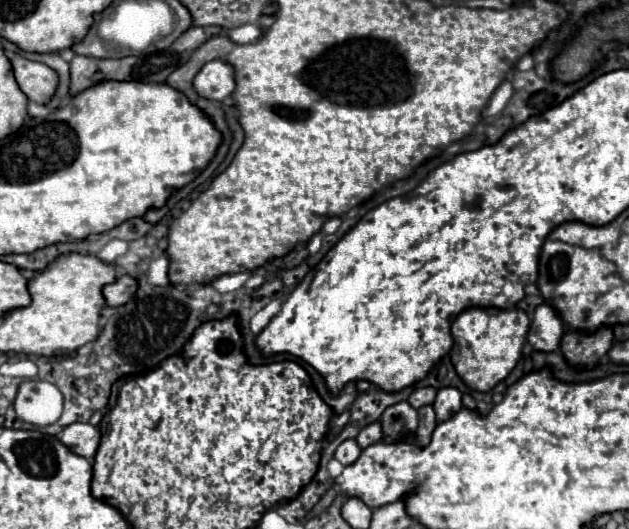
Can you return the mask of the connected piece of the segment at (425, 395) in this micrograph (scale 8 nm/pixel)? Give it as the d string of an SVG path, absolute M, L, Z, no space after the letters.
M418 388L418 390L414 390L414 392L410 394L408 404L418 410L418 408L422 408L422 406L434 404L434 400L436 400L436 390L434 390L434 388Z

